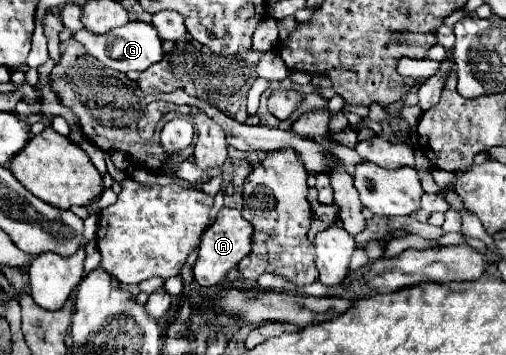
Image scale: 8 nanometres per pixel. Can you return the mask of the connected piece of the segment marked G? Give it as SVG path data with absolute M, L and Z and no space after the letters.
M129 21L125 27L117 27L113 31L107 31L105 35L97 35L93 31L81 29L73 35L79 43L85 45L87 53L93 55L97 61L101 61L107 67L113 67L115 71L127 73L127 71L145 71L149 65L157 63L157 59L163 57L161 39L151 23L145 21Z

